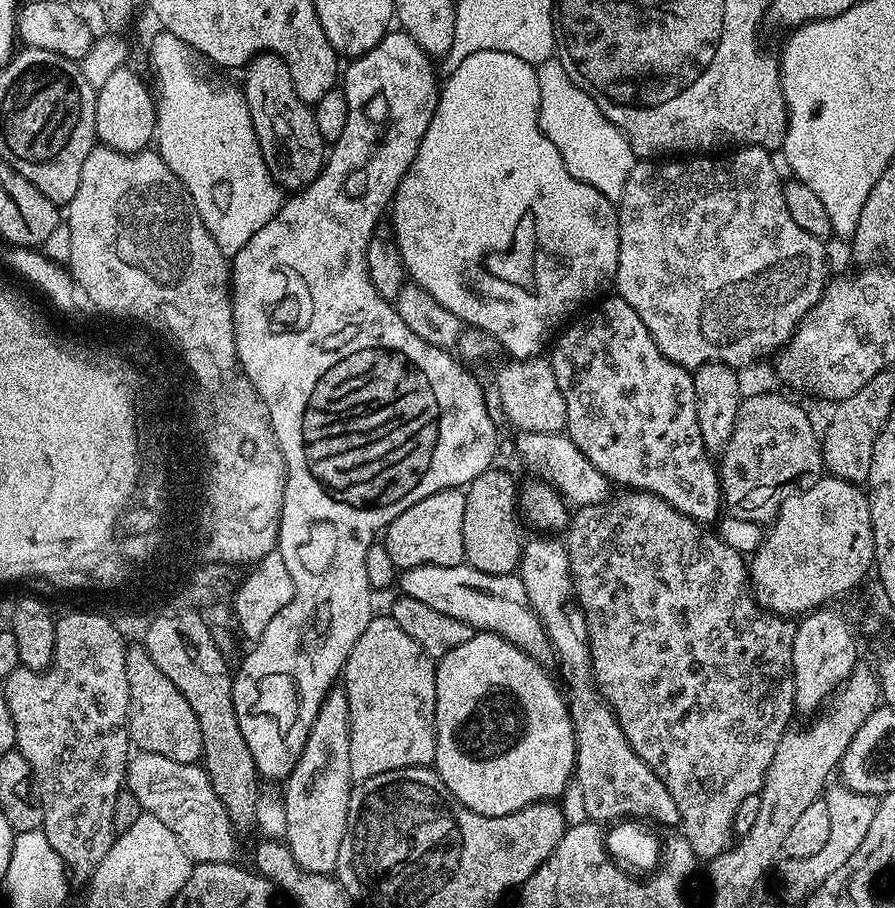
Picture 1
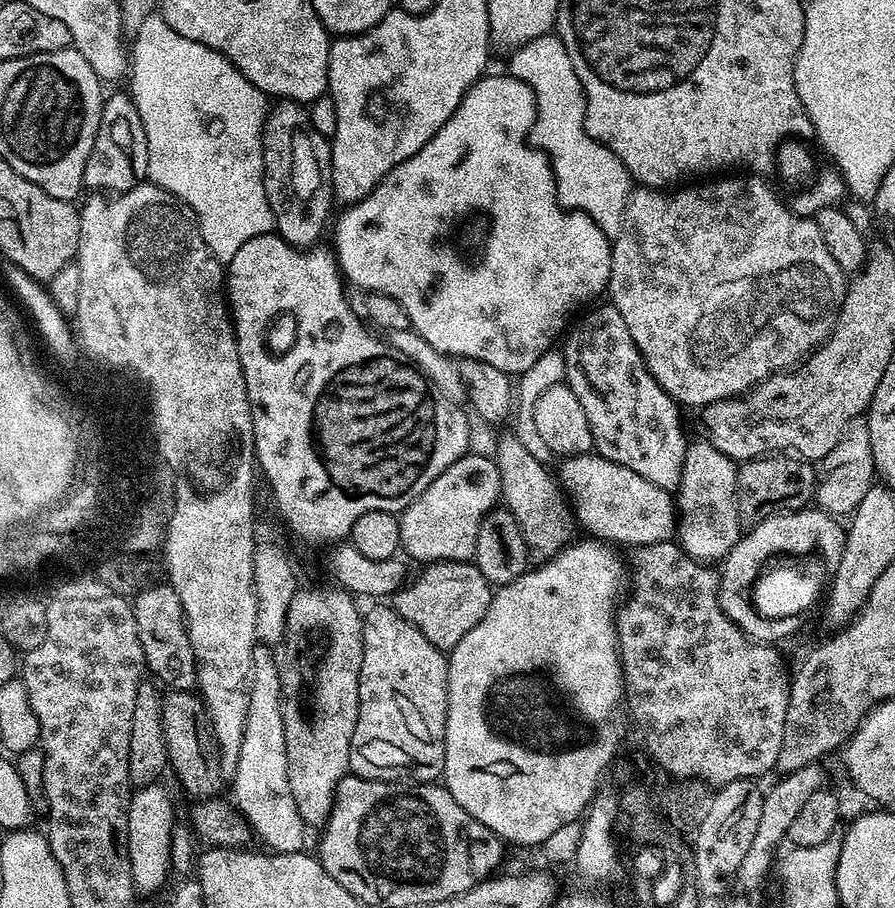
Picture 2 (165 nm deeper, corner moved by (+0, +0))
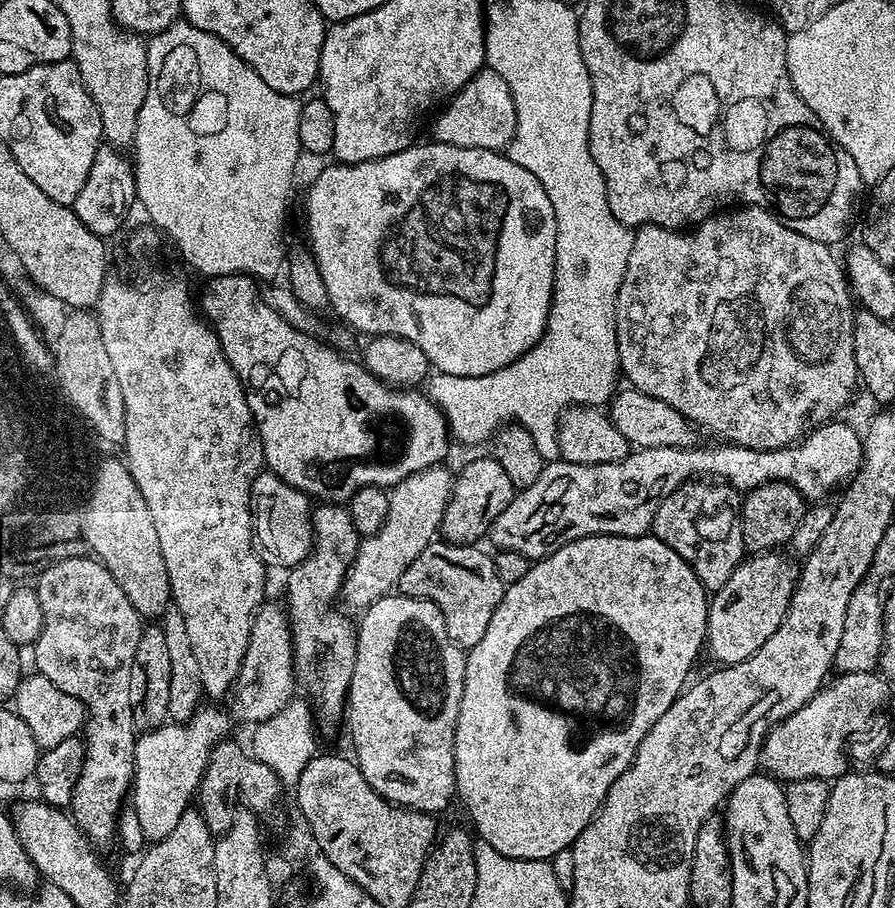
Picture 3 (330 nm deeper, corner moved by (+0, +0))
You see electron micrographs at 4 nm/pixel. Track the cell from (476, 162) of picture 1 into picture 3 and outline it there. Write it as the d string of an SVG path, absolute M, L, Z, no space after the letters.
M435 142L422 144L402 150L398 154L390 154L386 158L367 160L366 162L358 162L357 164L332 162L329 168L322 169L317 174L316 181L309 186L308 197L304 200L304 220L308 223L309 242L307 241L307 243L310 245L310 251L316 260L318 270L322 274L322 282L326 282L326 294L328 295L331 311L336 311L340 315L337 317L344 324L357 333L363 334L365 332L365 337L368 338L380 335L394 335L409 339L410 342L414 342L415 346L422 348L431 367L436 372L458 374L459 376L490 374L494 370L502 370L506 366L510 366L510 362L514 362L522 354L529 352L539 342L544 333L544 327L548 321L548 311L552 305L554 282L556 281L556 219L554 218L554 206L550 206L550 198L546 198L546 190L542 190L542 182L538 182L538 178L534 178L534 174L530 174L530 170L522 170L522 166L515 164L506 154L501 154L499 151L491 152L490 150L482 150L481 148L455 148L449 144L438 144Z

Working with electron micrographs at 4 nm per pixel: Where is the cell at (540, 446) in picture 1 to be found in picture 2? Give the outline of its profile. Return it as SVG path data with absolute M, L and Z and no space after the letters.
M595 452L565 457L561 464L559 483L572 494L576 518L593 539L637 548L667 543L675 537L678 513L669 489L647 482L634 470L618 466Z

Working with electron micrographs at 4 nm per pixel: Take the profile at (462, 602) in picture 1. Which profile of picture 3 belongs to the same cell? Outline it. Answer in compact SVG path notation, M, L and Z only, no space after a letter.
M271 470L261 471L252 483L252 547L269 569L298 566L312 553L310 497L282 482Z

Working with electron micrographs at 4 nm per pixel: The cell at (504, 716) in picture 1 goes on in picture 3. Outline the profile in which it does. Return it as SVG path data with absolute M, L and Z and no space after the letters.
M651 534L643 536L587 536L586 538L578 538L558 550L554 550L554 554L543 556L541 560L535 561L523 578L518 578L518 582L505 587L502 602L498 602L498 610L494 610L494 618L490 618L490 626L486 626L486 634L482 634L482 642L478 642L478 646L467 649L466 686L462 690L462 710L458 712L458 726L454 734L456 796L458 800L464 803L464 808L468 811L469 818L472 819L473 825L471 824L471 827L474 829L475 835L483 843L494 846L494 850L498 850L498 854L502 854L506 858L518 858L519 860L551 861L552 857L558 854L559 851L571 849L572 843L578 838L578 834L582 834L582 830L586 830L586 826L596 817L596 812L604 805L604 799L610 790L610 786L614 786L616 779L628 769L630 762L636 757L638 746L642 742L642 738L646 738L650 726L654 726L654 722L658 722L658 718L662 718L662 714L666 714L666 710L670 710L672 703L679 698L681 692L684 691L689 683L688 671L695 666L696 659L700 656L700 648L702 652L706 644L709 599L710 593L708 589L702 586L698 574L694 574L692 567L681 556L674 554L674 550L670 550L670 546L666 546L666 542L662 542L657 536Z

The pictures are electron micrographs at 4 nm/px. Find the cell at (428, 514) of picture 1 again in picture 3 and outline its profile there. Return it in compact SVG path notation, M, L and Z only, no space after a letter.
M485 454L470 461L461 472L455 473L452 496L440 523L443 539L450 544L475 545L480 539L483 541L492 529L494 518L498 518L498 514L502 514L502 510L510 506L513 495L510 477L491 455Z

